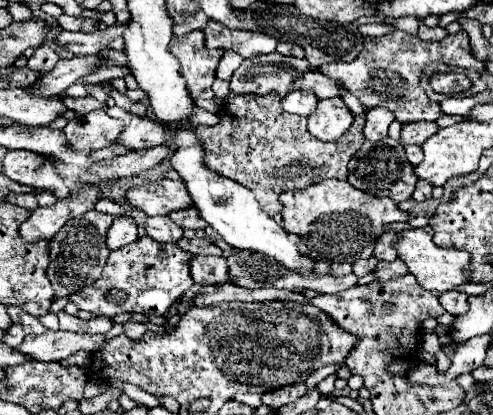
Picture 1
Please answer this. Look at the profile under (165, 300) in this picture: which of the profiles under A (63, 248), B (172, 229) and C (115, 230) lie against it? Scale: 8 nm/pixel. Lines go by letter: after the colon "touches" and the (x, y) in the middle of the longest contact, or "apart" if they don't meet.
A: touches (96, 279)
B: touches (160, 241)
C: touches (125, 244)

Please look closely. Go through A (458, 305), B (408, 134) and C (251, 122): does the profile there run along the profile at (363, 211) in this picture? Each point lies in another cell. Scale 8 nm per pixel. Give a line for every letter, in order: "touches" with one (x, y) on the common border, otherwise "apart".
A: apart
B: apart
C: touches (306, 188)

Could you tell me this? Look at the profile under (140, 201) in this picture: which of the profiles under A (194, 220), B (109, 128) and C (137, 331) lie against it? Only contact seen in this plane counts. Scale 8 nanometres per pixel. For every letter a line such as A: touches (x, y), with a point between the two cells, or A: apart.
A: touches (181, 210)
B: apart
C: apart

